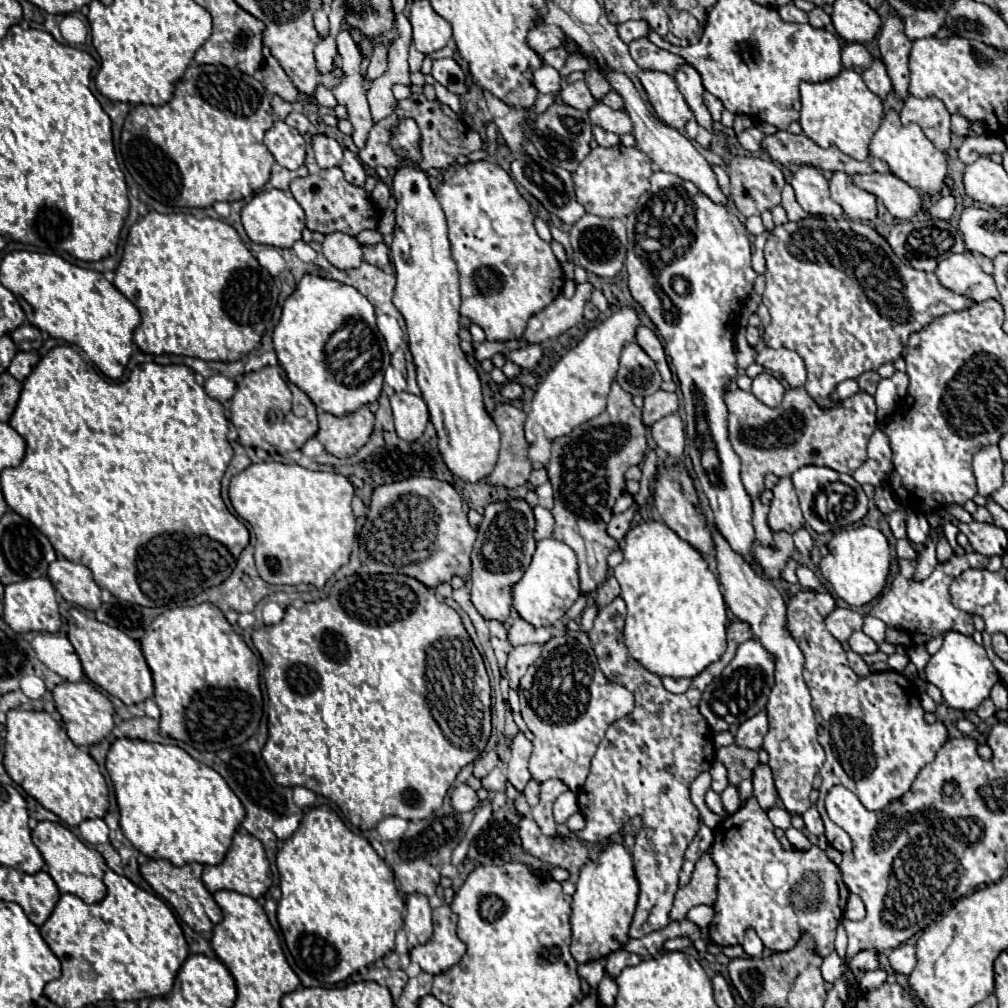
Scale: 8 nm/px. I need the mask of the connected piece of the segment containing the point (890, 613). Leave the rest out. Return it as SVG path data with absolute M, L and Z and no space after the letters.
M964 554L964 556L952 556L948 562L938 564L930 578L922 582L912 582L912 574L916 568L916 562L898 560L898 574L892 582L892 588L888 594L884 594L874 606L872 616L880 618L886 624L886 640L894 646L912 646L912 644L928 644L932 638L936 638L944 630L956 630L960 634L972 636L974 624L968 612L956 608L950 598L950 572L962 574L970 568L986 568L988 558L982 554Z

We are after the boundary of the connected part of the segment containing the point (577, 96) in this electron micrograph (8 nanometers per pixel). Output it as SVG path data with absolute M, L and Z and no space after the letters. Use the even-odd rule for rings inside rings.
M578 80L578 82L572 82L572 84L564 84L562 90L560 90L560 98L564 100L564 104L576 108L576 110L582 110L582 112L588 112L596 100L594 96L590 94L588 86L584 80Z

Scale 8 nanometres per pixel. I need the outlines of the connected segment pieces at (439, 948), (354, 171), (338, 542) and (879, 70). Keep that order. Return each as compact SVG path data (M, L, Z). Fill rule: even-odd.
M448 904L436 908L432 920L434 920L432 940L426 942L424 946L416 946L410 952L410 960L416 962L424 972L438 976L460 962L460 958L466 952L466 944L456 934L458 916L450 910Z
M344 150L344 158L342 158L340 168L342 168L342 172L344 172L346 182L350 182L350 184L354 184L354 186L364 186L366 172L364 172L364 166L362 166L362 162L358 160L358 154L356 154L356 152Z
M260 462L260 464L252 464L248 466L246 470L242 470L240 474L236 474L232 480L230 480L230 502L236 510L236 514L240 518L244 518L252 528L254 528L254 534L256 534L256 552L254 552L254 558L256 558L256 568L258 568L258 574L264 582L268 584L288 584L288 586L296 586L296 584L312 584L316 588L324 588L324 584L332 578L332 574L348 564L348 558L350 558L350 552L352 552L352 544L354 544L354 538L356 538L356 518L352 514L352 498L354 498L354 486L348 482L348 478L344 478L342 474L336 474L336 472L312 472L308 468L302 468L298 464L278 464L278 462Z
M874 58L874 60L872 60L870 68L866 68L866 70L862 72L862 78L864 78L866 86L868 86L876 96L880 96L882 100L886 100L888 92L892 90L892 80L890 80L890 76L888 76L888 72L886 72L886 66L884 66L884 62L882 62L880 58Z

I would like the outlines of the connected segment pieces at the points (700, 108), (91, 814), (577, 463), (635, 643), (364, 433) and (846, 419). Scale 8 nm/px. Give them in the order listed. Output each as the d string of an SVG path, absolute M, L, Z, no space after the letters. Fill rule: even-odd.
M684 62L682 66L678 66L674 78L676 78L678 90L680 90L682 96L686 98L686 102L688 102L690 110L694 112L698 124L704 126L706 130L712 130L712 118L710 118L710 112L708 112L706 106L702 104L704 86L702 86L702 78L700 78L700 74L698 74L688 62Z
M22 708L8 712L4 768L26 794L36 798L68 826L78 826L90 818L104 818L108 812L108 784L96 760L68 738L58 712L26 712Z
M616 380L612 382L612 390L608 394L608 406L600 416L592 418L590 422L584 422L580 428L572 430L566 438L556 438L552 442L552 456L546 472L554 486L554 508L552 508L556 520L554 538L568 544L576 552L578 572L580 572L580 592L586 596L592 596L598 590L598 586L606 582L606 572L608 572L606 558L610 552L618 550L618 542L608 536L606 526L612 518L612 506L616 498L626 488L624 474L632 464L642 462L646 446L648 440L646 440L646 426L642 424L642 410L634 406L632 394L622 390L622 386Z
M640 522L622 542L624 560L614 568L614 576L622 588L622 598L628 606L624 642L630 656L658 676L694 678L706 666L720 660L726 652L726 602L720 592L718 574L710 570L706 556L692 544L682 540L662 522Z
M358 408L354 414L348 414L344 418L320 412L318 422L318 442L332 456L346 460L354 456L370 440L374 428L374 414L368 408Z
M734 388L726 392L726 406L728 406L728 432L732 438L732 448L742 460L742 482L748 496L752 498L752 526L762 546L774 548L774 540L772 540L774 532L768 526L770 508L760 502L760 494L764 492L764 476L768 472L776 476L781 474L781 477L790 477L798 468L806 464L816 464L816 466L828 466L836 472L854 474L854 470L860 468L868 460L866 446L876 426L876 402L874 402L874 396L870 396L868 392L856 392L852 398L846 398L832 408L822 408L816 404L816 400L812 400L806 394L804 388L790 388L784 394L784 402L778 408L770 408L762 404L752 392Z

